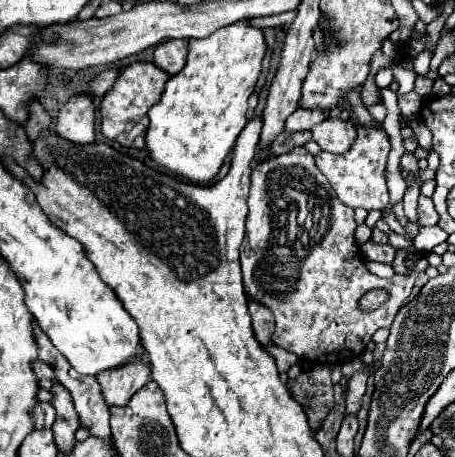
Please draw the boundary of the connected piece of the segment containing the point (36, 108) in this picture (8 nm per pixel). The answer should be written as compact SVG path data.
M38 101L30 103L30 117L28 117L28 123L24 127L26 129L26 135L30 137L30 141L32 139L38 139L40 133L50 127L50 123L52 123L52 119L50 119L48 111Z

